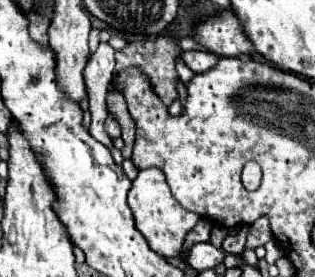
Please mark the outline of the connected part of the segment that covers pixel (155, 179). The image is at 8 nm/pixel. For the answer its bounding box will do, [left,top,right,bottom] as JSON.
[129,168,199,258]

